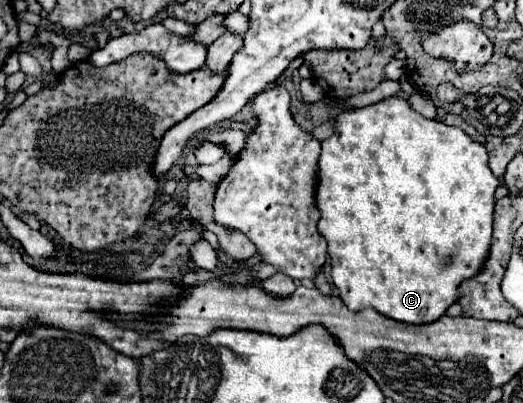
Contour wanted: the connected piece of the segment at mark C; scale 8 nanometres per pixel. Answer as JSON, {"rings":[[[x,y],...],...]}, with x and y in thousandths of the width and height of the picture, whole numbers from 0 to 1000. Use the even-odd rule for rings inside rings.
{"rings":[[[748,241],[732,246],[717,261],[660,275],[641,295],[641,330],[614,355],[614,390],[610,390],[610,464],[606,464],[606,514],[614,529],[606,568],[625,593],[629,643],[633,643],[633,687],[641,712],[648,717],[648,737],[660,747],[667,767],[698,767],[713,762],[728,782],[767,797],[767,801],[828,801],[851,782],[851,772],[878,747],[878,707],[889,692],[908,687],[935,638],[939,618],[939,578],[943,578],[943,514],[946,514],[946,469],[954,464],[954,444],[939,429],[931,409],[931,370],[916,355],[904,355],[897,335],[889,335],[878,315],[855,315],[836,305],[832,295],[813,295],[797,275],[786,270],[778,246]]]}

